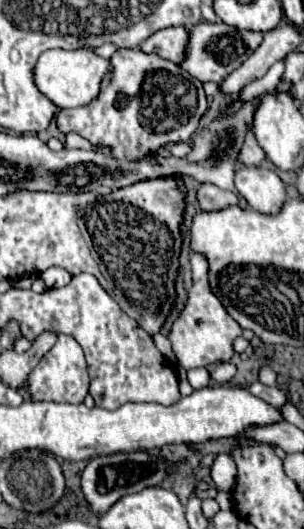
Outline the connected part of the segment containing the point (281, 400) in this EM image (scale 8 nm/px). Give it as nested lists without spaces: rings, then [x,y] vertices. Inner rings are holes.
[[[260,381],[248,385],[246,389],[248,389],[252,395],[264,399],[266,403],[270,403],[270,405],[274,405],[274,407],[282,407],[282,405],[286,403],[286,397],[284,397],[284,393],[282,393],[280,389],[276,389],[276,387],[268,387],[268,385],[262,385]]]

